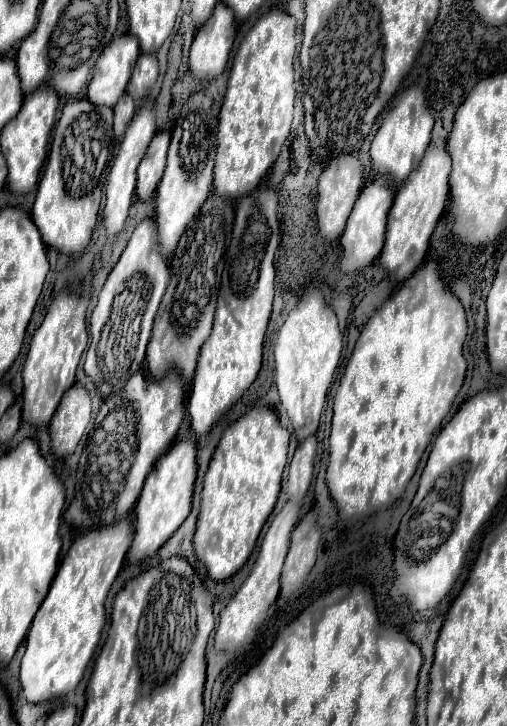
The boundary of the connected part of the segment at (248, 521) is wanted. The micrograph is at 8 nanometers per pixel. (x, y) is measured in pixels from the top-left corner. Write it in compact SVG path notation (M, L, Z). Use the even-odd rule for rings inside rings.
M271 408L249 410L245 416L241 416L235 424L231 424L223 432L211 458L209 470L205 474L205 486L201 492L201 512L193 536L193 552L197 560L207 568L207 574L213 580L231 578L237 570L241 570L241 566L251 556L257 538L261 534L261 528L267 522L281 490L281 478L287 464L287 444L289 432L279 424L279 418Z

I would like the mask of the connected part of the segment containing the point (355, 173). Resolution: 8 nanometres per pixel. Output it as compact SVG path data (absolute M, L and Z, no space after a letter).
M345 154L341 158L335 158L323 170L319 178L319 200L317 200L317 224L323 240L333 242L343 234L345 222L361 192L361 186L363 186L363 166L357 154Z

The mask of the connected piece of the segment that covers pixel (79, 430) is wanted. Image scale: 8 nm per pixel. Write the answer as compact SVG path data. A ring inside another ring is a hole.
M75 384L65 392L51 424L51 454L55 458L65 458L75 452L79 440L83 438L91 418L91 398L87 390Z

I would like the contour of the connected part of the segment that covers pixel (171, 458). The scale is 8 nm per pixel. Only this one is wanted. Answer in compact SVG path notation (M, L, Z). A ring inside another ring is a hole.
M177 440L169 448L169 452L155 462L153 472L149 472L149 478L145 480L143 492L135 506L135 538L127 554L129 562L139 562L143 558L153 556L183 524L183 520L191 512L195 476L197 476L197 460L195 460L195 444L191 440Z

